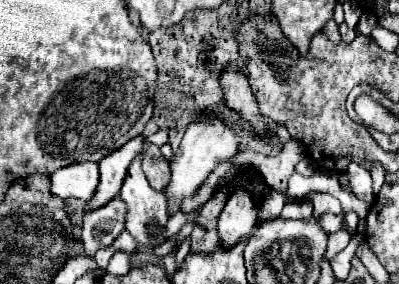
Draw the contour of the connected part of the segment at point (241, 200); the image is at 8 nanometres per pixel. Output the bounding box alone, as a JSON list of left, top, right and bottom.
[219,190,257,246]

